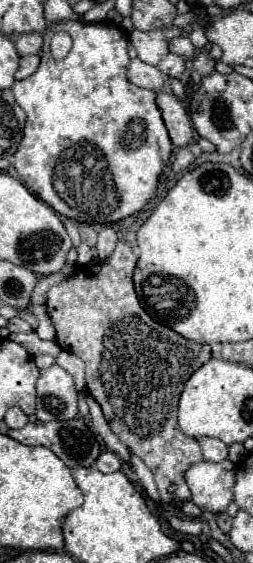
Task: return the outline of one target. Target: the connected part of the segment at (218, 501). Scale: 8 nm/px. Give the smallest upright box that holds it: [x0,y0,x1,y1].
[184,460,236,512]

